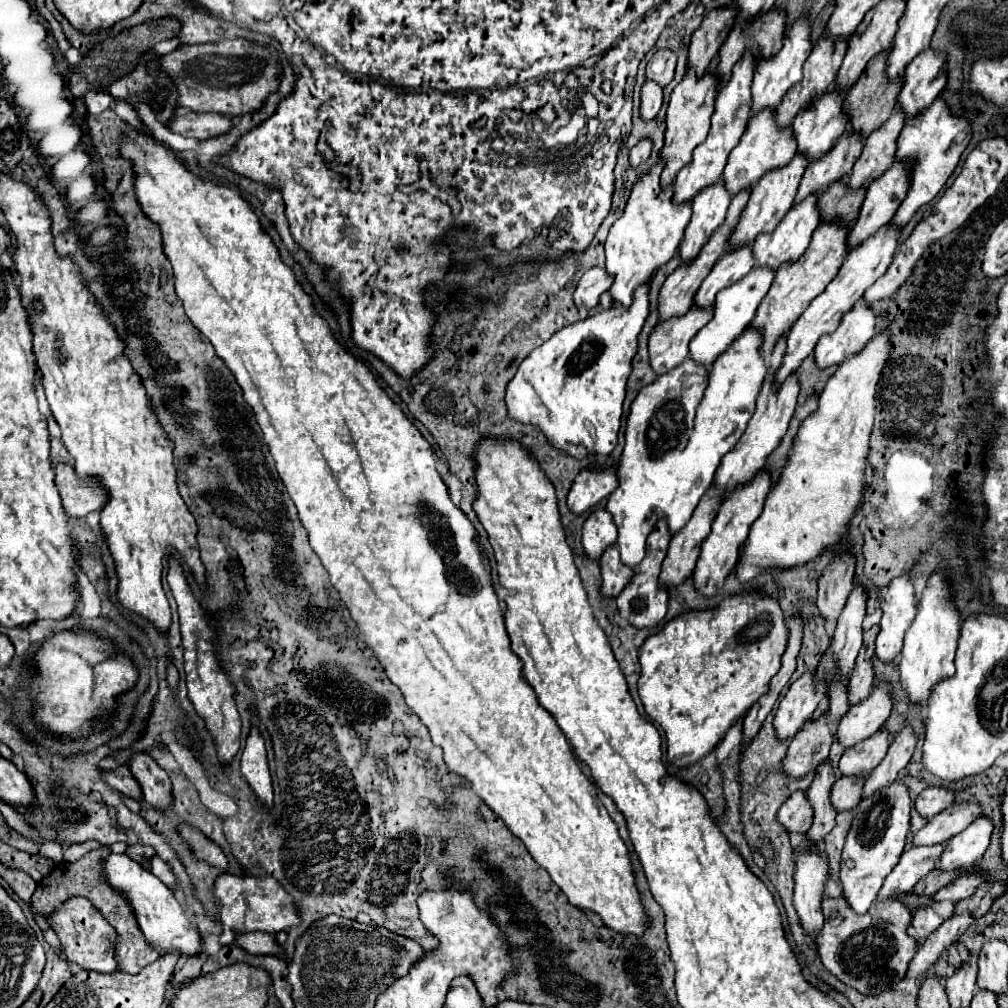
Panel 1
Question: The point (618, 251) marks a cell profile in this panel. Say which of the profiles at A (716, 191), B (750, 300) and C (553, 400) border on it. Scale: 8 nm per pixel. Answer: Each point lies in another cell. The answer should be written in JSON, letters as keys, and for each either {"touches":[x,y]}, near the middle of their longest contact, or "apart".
{"A":{"touches":[686,225]},"B":"apart","C":{"touches":[632,296]}}

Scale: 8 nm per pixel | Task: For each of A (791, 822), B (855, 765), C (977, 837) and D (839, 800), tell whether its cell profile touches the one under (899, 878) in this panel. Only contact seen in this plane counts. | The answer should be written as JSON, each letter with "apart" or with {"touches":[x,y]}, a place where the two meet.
{"A":"apart","B":"apart","C":{"touches":[941,856]},"D":"apart"}

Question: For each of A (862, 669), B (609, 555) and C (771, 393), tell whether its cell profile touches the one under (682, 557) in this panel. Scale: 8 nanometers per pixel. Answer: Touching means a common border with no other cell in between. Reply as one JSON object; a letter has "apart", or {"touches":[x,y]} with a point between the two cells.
{"A":"apart","B":"apart","C":{"touches":[719,488]}}

